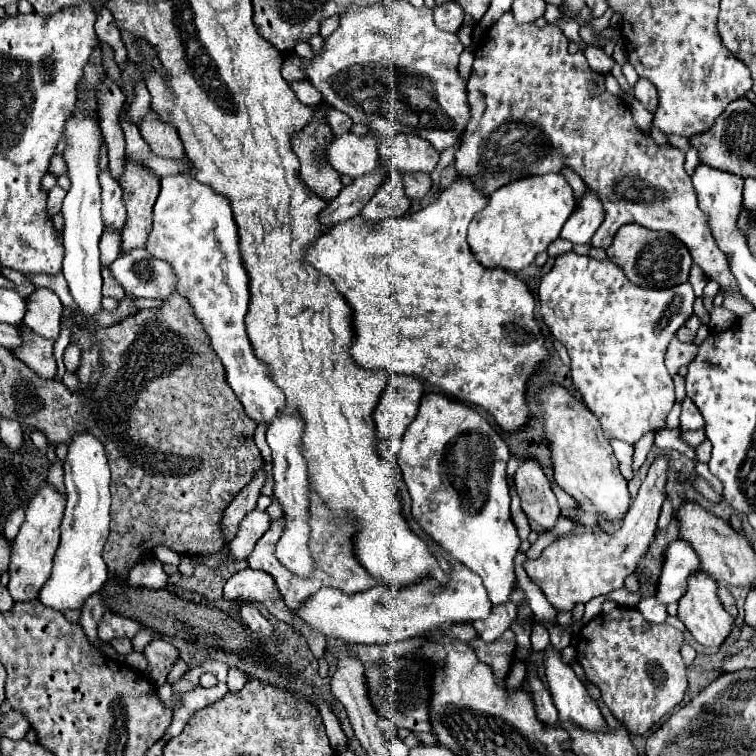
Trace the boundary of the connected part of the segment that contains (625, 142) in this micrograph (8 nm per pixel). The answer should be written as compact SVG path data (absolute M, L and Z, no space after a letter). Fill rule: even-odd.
M511 12L503 14L491 30L485 32L483 44L475 50L473 74L467 82L471 118L463 132L461 148L455 154L457 178L471 180L475 190L489 196L513 180L571 168L583 178L585 186L599 196L605 210L605 220L591 242L595 248L607 248L615 232L627 222L635 222L649 230L671 232L687 246L693 262L701 266L707 278L717 280L721 288L739 290L735 278L731 278L731 270L727 270L727 260L719 254L711 230L707 230L703 212L695 204L691 178L683 170L685 150L671 144L655 144L649 134L641 132L633 122L629 106L607 92L603 74L593 72L581 52L569 54L567 44L567 38L557 26L547 24L539 28L537 24L515 24ZM471 92L483 96L483 106L471 100Z

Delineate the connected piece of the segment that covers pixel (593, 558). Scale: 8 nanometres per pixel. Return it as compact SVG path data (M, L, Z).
M657 456L649 468L647 478L643 480L637 498L627 512L621 530L615 534L607 532L583 532L583 534L565 534L555 538L537 560L525 562L525 572L541 588L545 598L557 610L573 610L575 604L587 604L591 598L605 596L611 590L623 586L623 580L635 572L639 560L649 548L649 542L657 530L657 518L661 504L665 500L665 480L667 480L667 460Z

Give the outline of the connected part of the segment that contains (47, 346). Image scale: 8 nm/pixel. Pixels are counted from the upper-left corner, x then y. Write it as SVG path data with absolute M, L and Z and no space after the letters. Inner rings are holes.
M19 324L19 334L21 334L21 346L11 350L15 354L15 358L19 358L31 370L35 370L37 376L51 380L57 372L57 364L55 364L55 356L53 356L55 342L35 334L25 324Z

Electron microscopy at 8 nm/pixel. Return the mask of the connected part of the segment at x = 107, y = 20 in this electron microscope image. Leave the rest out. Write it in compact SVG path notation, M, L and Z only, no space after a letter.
M103 8L101 10L101 16L97 16L97 22L95 22L95 30L97 30L97 36L99 36L99 42L107 42L111 44L111 48L115 50L115 62L121 70L127 68L127 50L125 50L125 44L121 40L121 32L119 32L119 26L113 18L113 14Z

